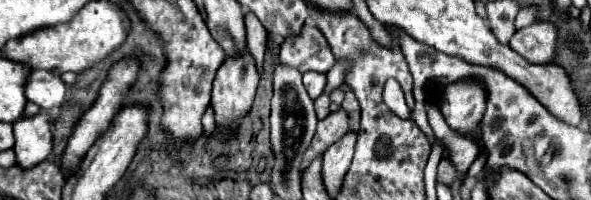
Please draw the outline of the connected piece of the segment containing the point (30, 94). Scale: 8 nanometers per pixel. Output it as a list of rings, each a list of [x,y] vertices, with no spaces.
[[[32,70],[24,84],[26,100],[44,110],[58,108],[62,104],[62,98],[66,98],[66,90],[68,86],[60,80],[60,76],[46,70]]]

